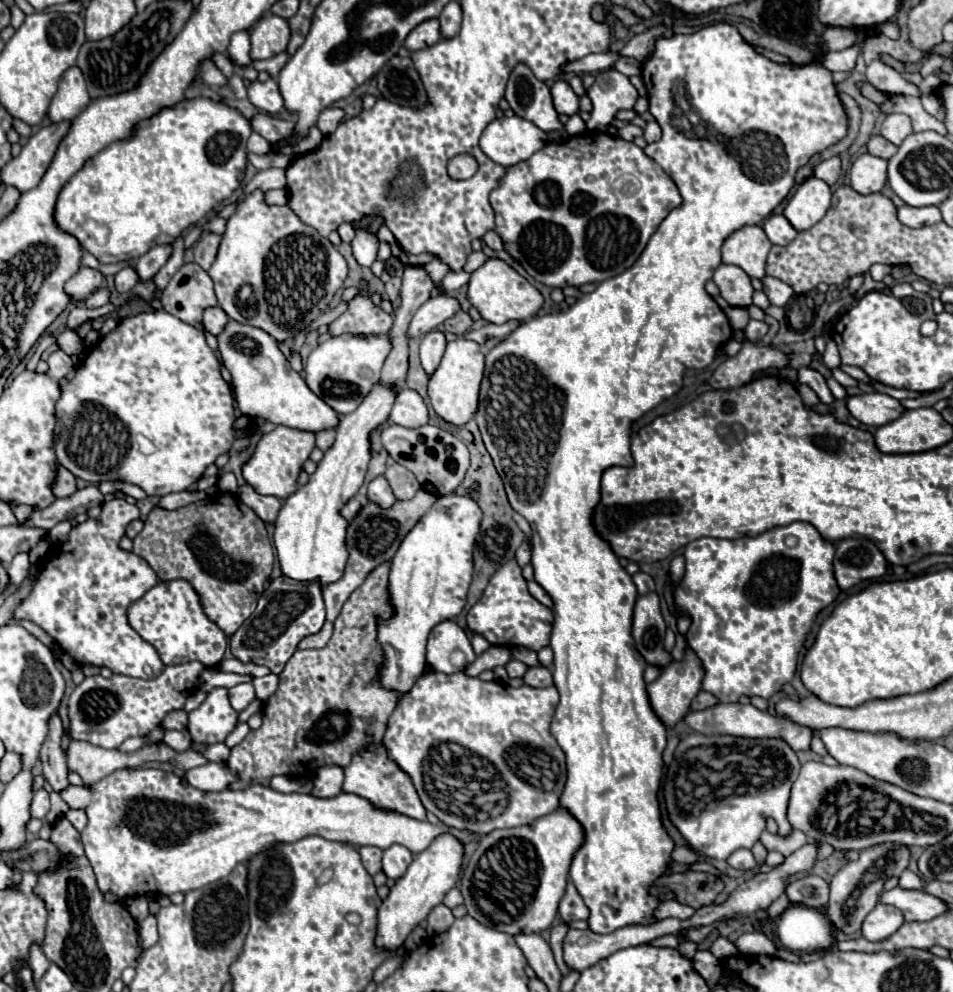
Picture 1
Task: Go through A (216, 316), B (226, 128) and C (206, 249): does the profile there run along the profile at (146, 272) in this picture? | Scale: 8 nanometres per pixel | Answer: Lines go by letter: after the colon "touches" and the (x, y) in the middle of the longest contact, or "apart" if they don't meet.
A: apart
B: touches (150, 249)
C: apart

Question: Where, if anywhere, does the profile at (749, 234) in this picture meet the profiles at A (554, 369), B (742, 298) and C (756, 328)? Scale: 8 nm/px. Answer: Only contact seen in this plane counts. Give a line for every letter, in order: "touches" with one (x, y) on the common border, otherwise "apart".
A: touches (732, 233)
B: touches (739, 267)
C: apart

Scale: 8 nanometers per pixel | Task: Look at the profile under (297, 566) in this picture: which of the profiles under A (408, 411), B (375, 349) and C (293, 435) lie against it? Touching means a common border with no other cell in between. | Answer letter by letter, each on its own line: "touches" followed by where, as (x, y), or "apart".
A: touches (392, 405)
B: touches (361, 400)
C: touches (291, 494)

